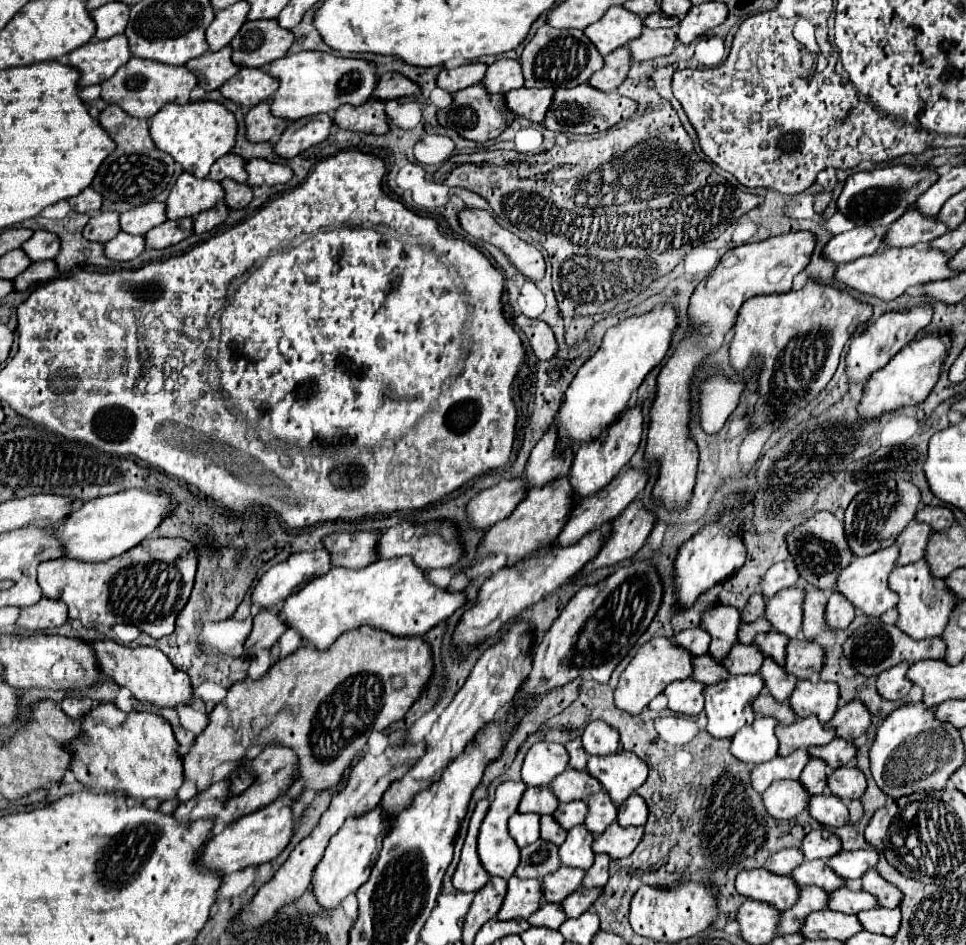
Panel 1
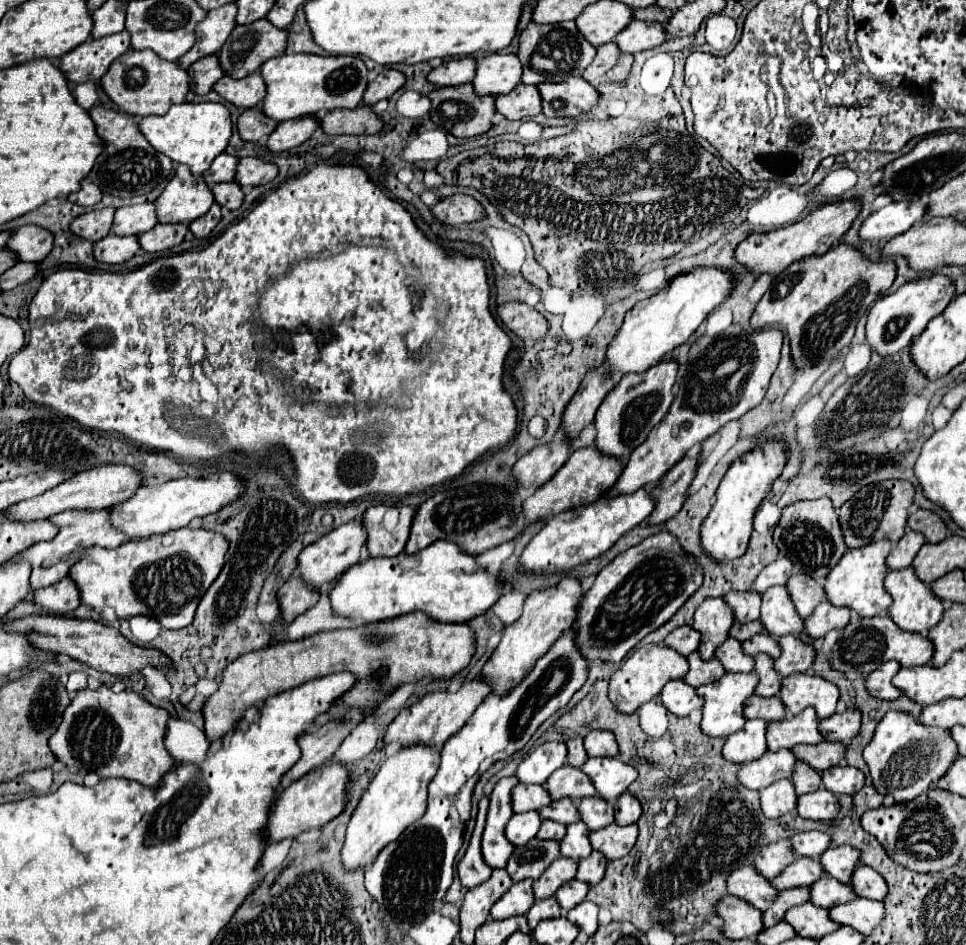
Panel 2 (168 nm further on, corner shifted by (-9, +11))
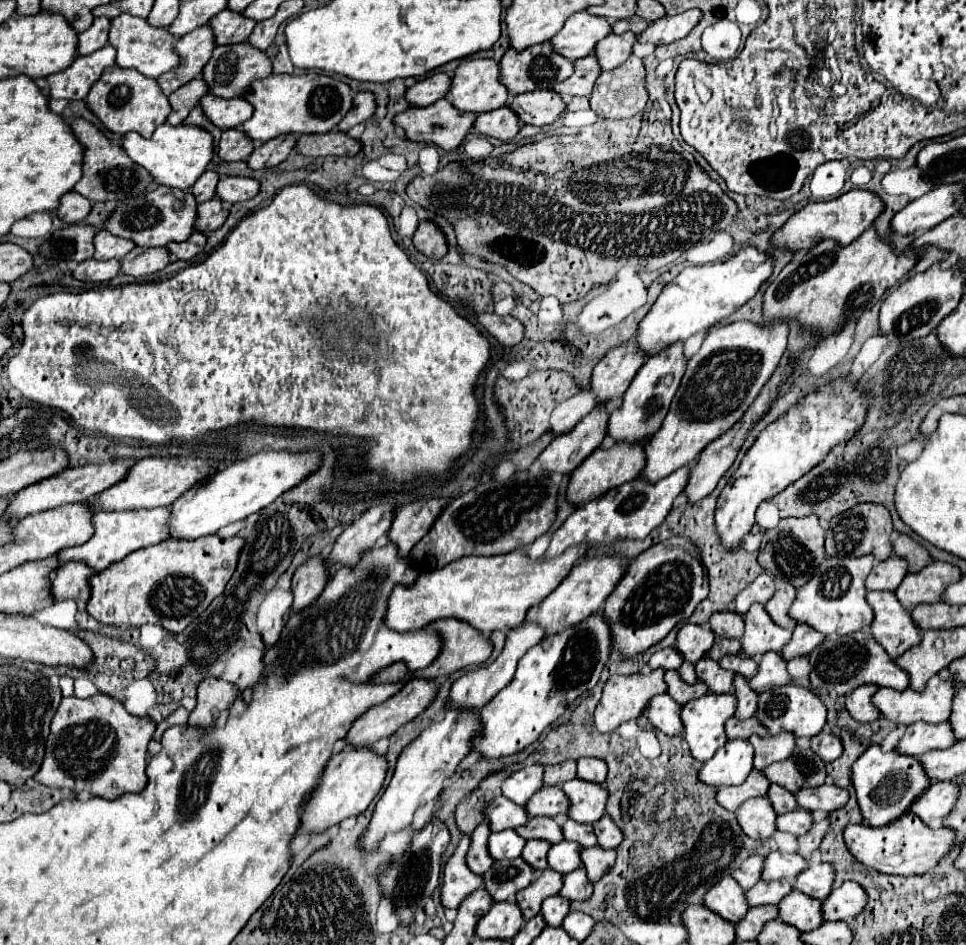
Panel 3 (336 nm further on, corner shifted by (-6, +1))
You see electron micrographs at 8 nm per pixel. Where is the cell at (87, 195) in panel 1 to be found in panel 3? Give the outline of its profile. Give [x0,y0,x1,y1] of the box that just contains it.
[56,191,90,223]

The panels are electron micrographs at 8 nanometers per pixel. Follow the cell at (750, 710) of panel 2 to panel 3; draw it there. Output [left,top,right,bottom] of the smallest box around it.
[724,717,768,739]

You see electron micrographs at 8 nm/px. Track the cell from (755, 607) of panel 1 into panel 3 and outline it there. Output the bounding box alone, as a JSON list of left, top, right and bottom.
[708,611,744,639]

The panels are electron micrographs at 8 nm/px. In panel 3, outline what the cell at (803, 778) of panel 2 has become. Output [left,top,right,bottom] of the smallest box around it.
[766,785,796,815]

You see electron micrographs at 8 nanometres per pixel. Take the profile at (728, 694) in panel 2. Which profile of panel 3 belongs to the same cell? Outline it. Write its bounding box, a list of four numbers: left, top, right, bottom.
[680,693,736,761]

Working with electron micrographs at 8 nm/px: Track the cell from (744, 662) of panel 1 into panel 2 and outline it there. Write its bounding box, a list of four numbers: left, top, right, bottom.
[715,637,755,673]

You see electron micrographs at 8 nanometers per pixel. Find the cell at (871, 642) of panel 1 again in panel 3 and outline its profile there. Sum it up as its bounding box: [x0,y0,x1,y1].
[810,631,908,695]

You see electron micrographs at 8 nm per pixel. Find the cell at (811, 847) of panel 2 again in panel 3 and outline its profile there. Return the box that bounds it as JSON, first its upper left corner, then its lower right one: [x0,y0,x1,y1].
[762,851,808,881]

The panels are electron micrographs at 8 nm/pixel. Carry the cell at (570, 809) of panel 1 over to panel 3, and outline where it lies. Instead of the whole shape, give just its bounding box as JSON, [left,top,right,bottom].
[516,817,564,845]

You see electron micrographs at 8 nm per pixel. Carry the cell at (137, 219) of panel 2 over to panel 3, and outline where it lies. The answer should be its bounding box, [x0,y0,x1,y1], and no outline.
[94,229,136,261]

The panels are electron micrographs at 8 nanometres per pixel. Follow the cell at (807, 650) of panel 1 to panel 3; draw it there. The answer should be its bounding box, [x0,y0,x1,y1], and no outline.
[748,653,790,693]

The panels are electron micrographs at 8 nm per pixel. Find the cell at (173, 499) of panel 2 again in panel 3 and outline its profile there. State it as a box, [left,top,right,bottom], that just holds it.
[170,449,322,539]

